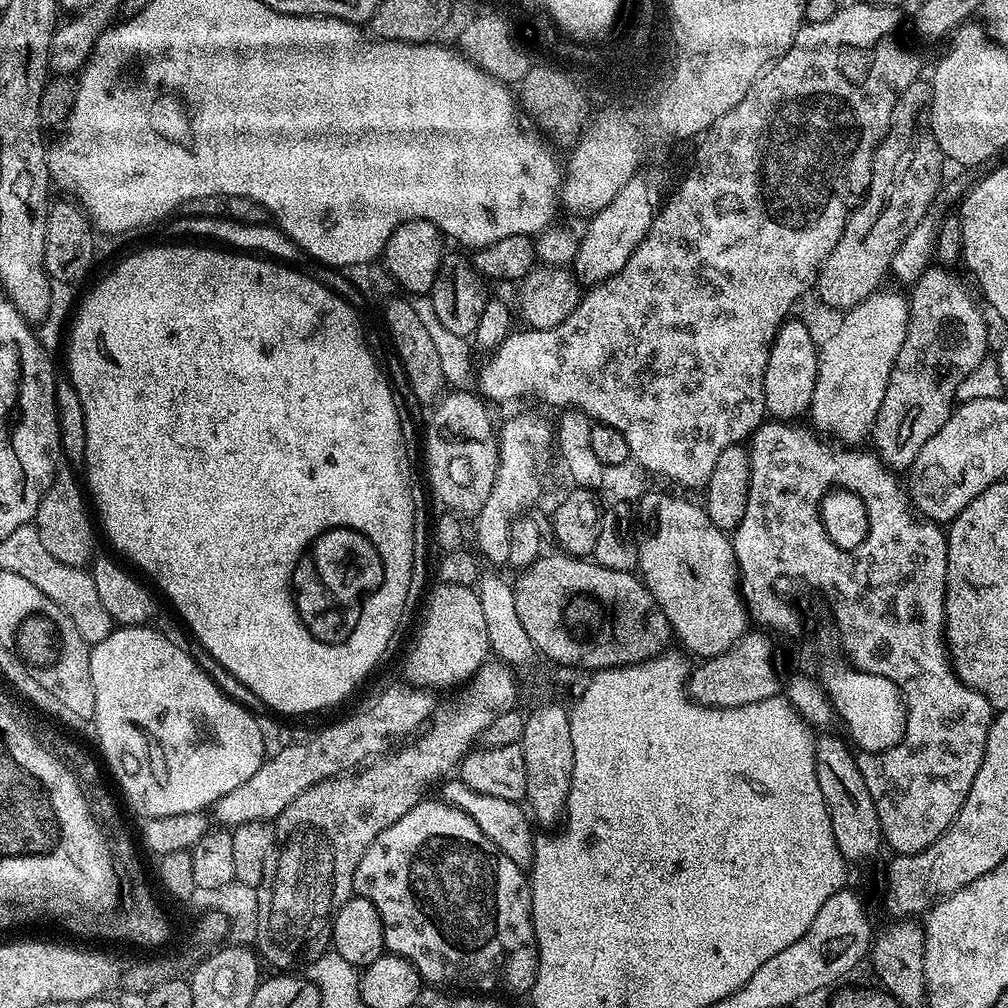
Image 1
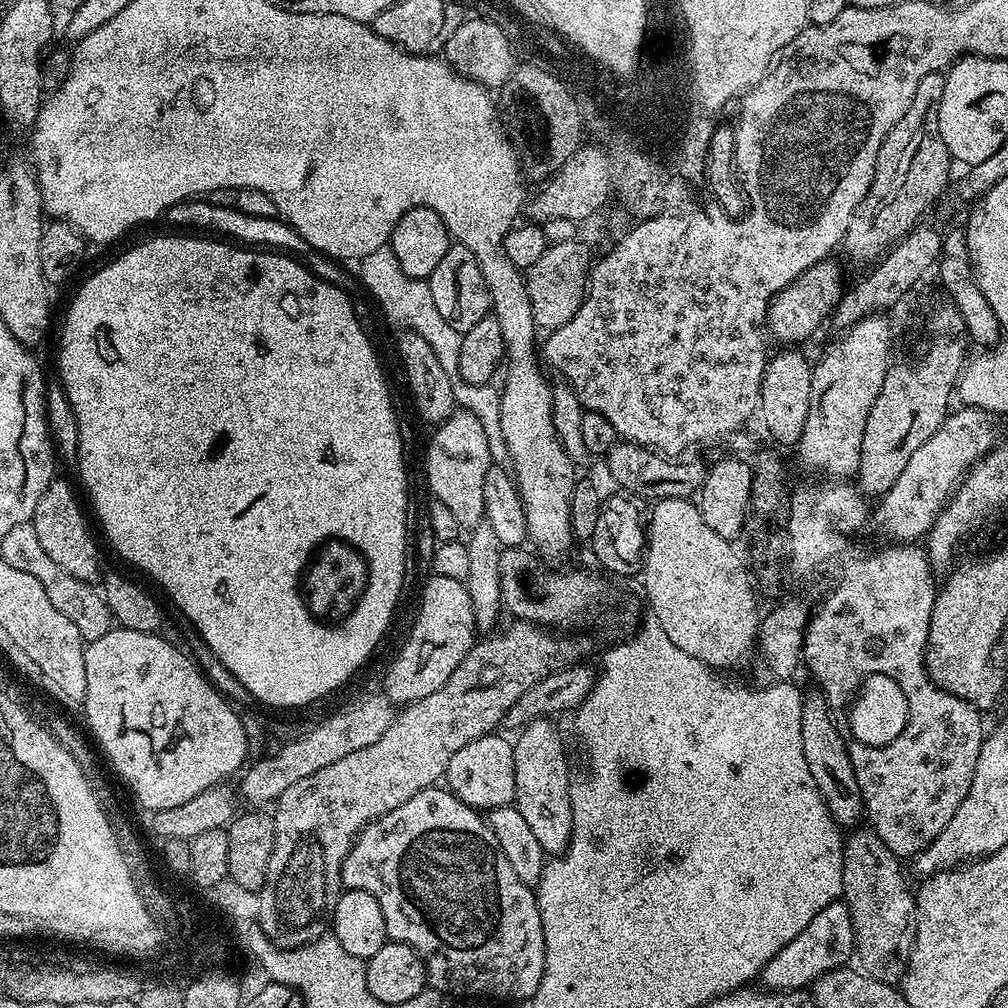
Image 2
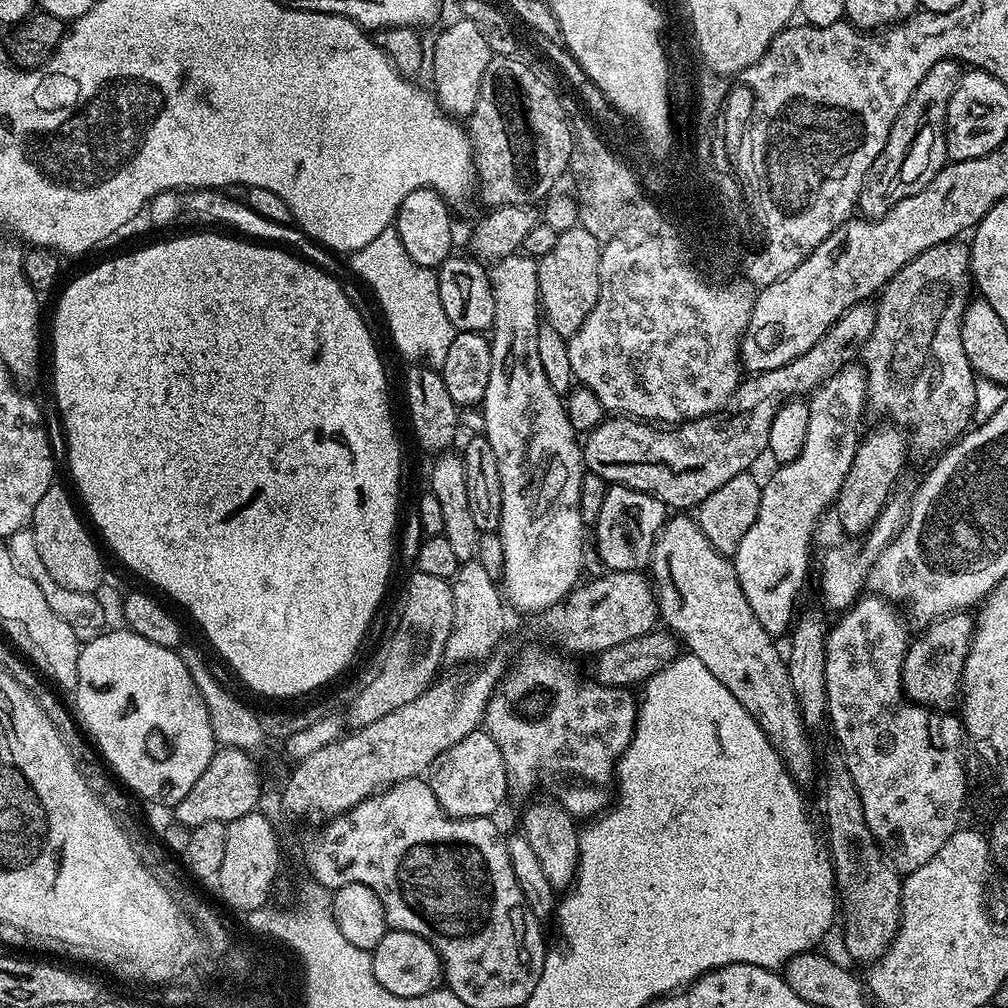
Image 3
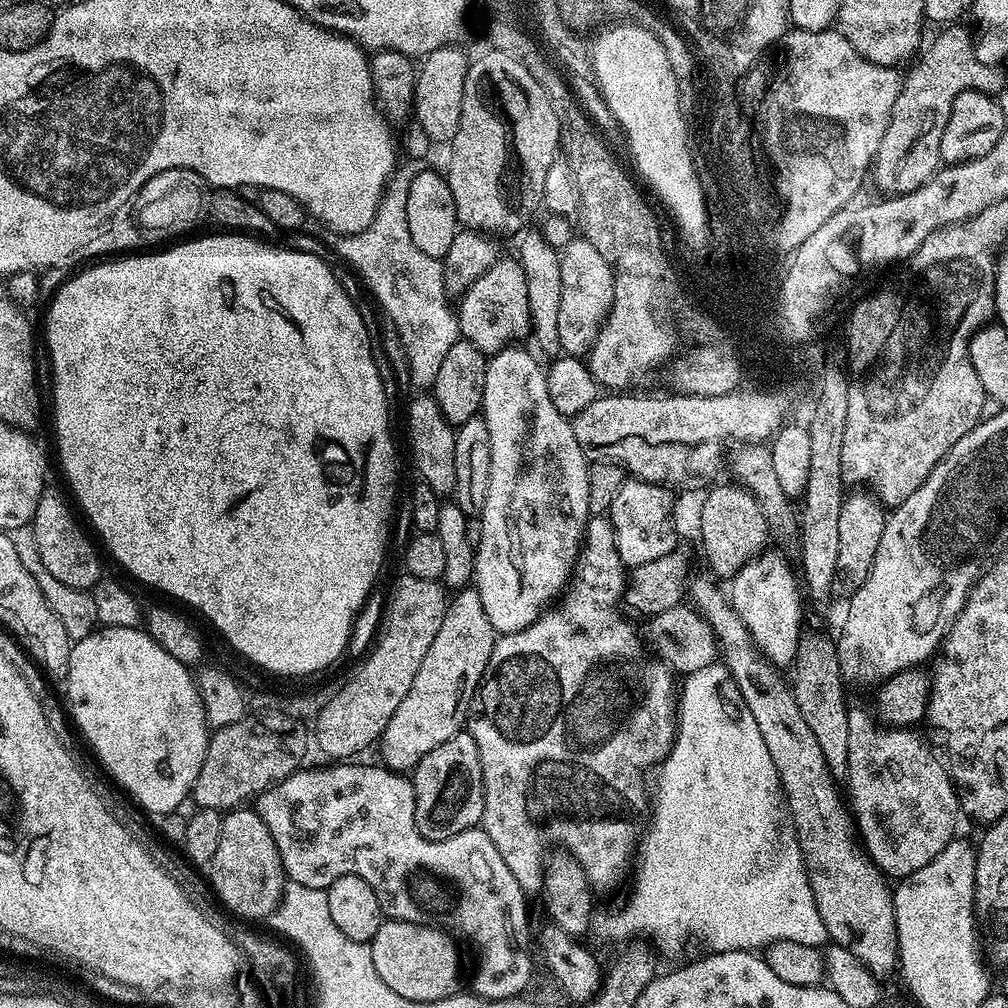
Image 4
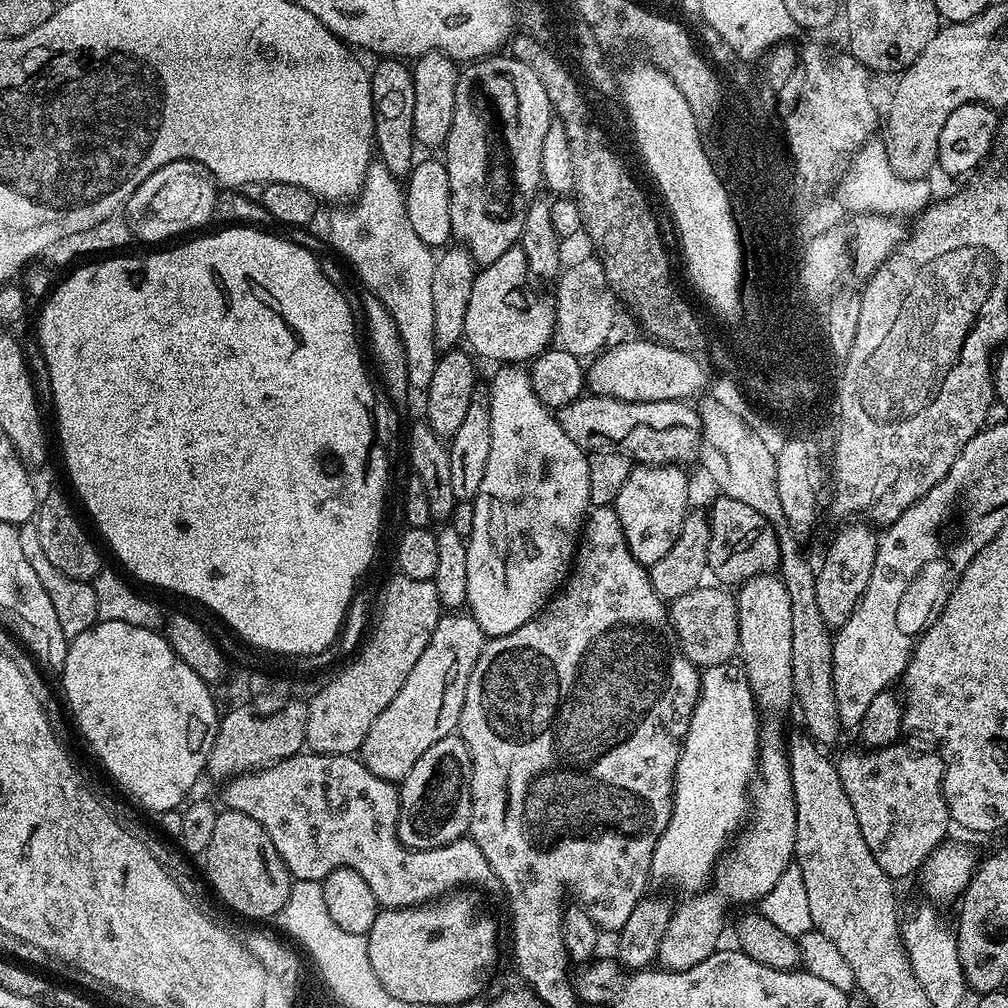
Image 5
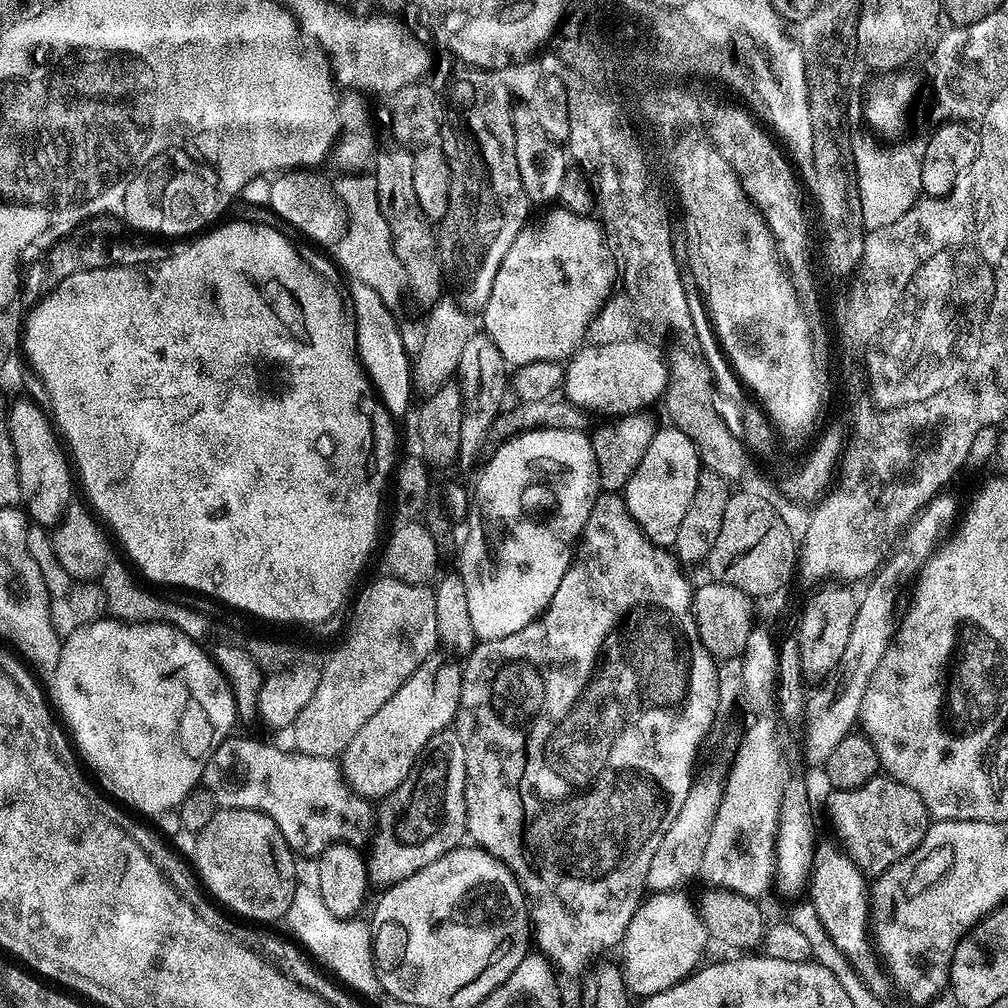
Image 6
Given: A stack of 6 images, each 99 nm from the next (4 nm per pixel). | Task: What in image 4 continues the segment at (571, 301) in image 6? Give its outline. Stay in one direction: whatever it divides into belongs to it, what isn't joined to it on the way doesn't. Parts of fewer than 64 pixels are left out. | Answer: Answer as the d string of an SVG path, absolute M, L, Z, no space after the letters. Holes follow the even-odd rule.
M519 259L497 260L494 266L490 266L490 270L486 270L486 274L482 274L482 278L468 287L459 304L461 337L486 354L501 352L515 341L512 340L515 336L520 336L523 332L525 335L529 331L526 278Z

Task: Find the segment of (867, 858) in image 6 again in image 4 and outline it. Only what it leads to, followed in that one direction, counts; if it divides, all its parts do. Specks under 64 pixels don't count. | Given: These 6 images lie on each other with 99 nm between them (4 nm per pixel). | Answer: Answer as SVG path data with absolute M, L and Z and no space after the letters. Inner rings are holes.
M852 706L846 718L850 733L850 770L846 781L852 799L850 812L855 827L860 827L868 859L885 877L903 878L938 858L957 835L956 819L962 816L960 798L949 769L940 765L931 746L916 730L891 727L869 712Z

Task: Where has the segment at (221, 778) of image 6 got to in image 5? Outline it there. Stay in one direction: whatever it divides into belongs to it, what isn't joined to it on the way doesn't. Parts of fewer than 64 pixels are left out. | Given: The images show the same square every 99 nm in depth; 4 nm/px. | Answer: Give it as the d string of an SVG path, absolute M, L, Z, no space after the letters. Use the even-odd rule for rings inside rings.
M297 754L288 756L282 762L272 764L268 768L260 768L257 772L243 772L241 776L233 776L231 780L223 785L223 807L254 818L254 822L258 822L258 826L262 826L262 830L266 830L266 834L270 834L270 842L274 842L274 850L278 850L278 854L282 854L282 862L286 862L288 873L292 875L293 880L318 880L323 882L331 872L339 868L358 870L358 874L362 874L362 878L366 878L366 886L370 886L370 890L374 890L374 898L381 909L414 908L417 904L427 904L433 900L440 899L441 896L447 896L457 891L461 886L480 886L476 884L488 884L491 881L493 882L494 875L490 862L486 860L486 854L482 854L480 847L477 846L475 840L471 838L461 838L457 840L455 844L447 844L441 848L432 848L428 852L426 850L418 850L417 848L408 848L405 844L401 844L398 834L396 833L398 818L400 817L399 787L397 787L393 781L378 778L378 774L374 774L364 765L363 759L357 758L355 755L304 755L305 754Z

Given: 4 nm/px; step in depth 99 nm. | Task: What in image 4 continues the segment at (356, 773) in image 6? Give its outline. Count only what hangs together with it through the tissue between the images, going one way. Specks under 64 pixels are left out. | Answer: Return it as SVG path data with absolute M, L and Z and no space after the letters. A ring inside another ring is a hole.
M474 586L459 589L449 599L442 627L430 650L426 650L418 674L414 674L410 694L402 698L402 706L394 710L394 718L390 718L378 741L378 749L384 755L383 763L393 772L404 774L415 769L418 761L430 754L434 746L442 746L442 742L454 738L454 734L465 727L472 699L484 677L497 639L497 630L482 606L480 591Z

